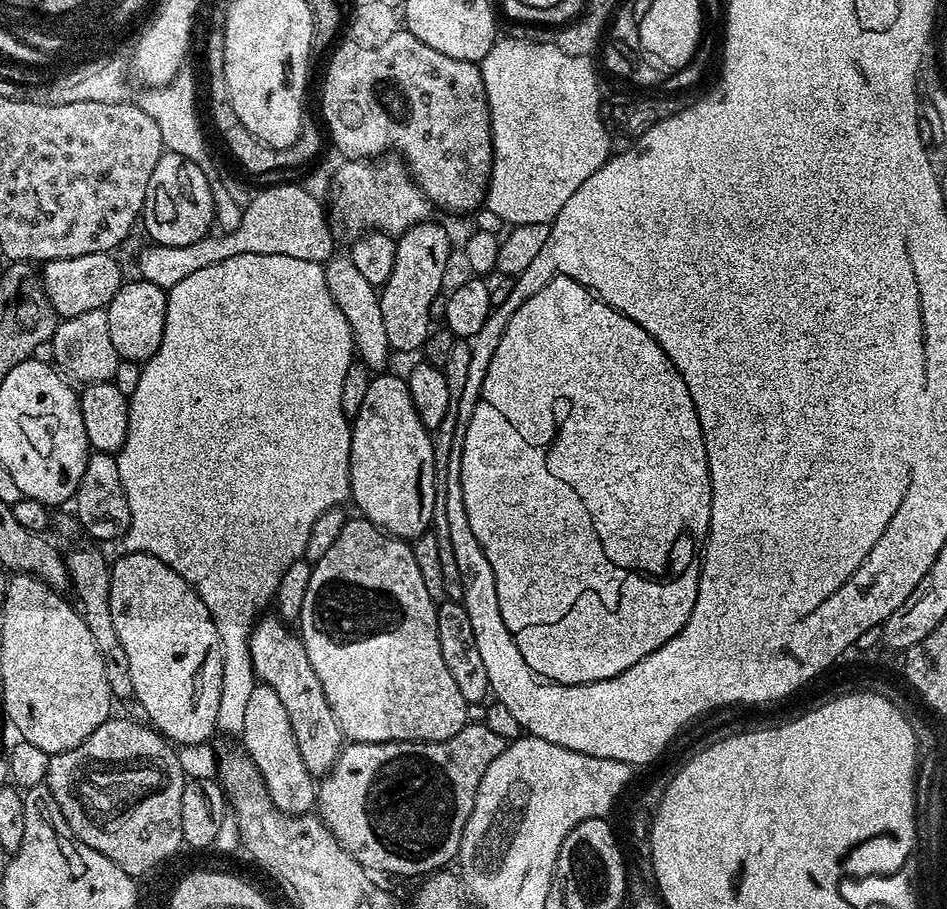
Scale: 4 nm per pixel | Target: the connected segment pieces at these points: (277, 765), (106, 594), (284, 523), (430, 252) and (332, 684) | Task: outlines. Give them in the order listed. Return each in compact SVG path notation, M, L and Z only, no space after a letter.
M259 682L254 686L248 691L250 697L245 708L243 730L240 735L240 741L244 744L243 751L258 766L272 805L279 812L291 816L307 815L316 804L316 780L306 770L302 754L299 753L297 738L294 737L286 706L270 686Z
M76 548L72 553L67 553L68 562L68 581L71 591L76 591L74 595L75 603L78 605L78 611L86 622L86 627L90 629L90 635L98 646L102 654L102 666L106 670L106 678L110 682L110 690L117 701L133 699L132 683L130 682L130 661L126 654L126 649L122 647L122 642L118 638L118 630L114 630L114 614L110 614L110 578L112 570L109 557L104 557L96 548Z
M238 254L234 258L226 258L226 262L214 262L214 266L206 266L203 270L197 270L194 274L182 278L178 286L167 289L168 301L166 302L166 330L162 338L162 346L152 357L146 361L142 367L142 378L138 381L138 390L134 390L128 402L128 437L126 442L115 453L118 462L118 474L122 477L122 486L126 490L126 502L130 502L130 526L126 534L122 537L122 546L124 552L145 552L170 566L206 602L206 610L210 610L210 618L214 618L214 626L218 630L220 639L220 648L225 652L235 652L242 660L248 660L252 647L248 645L248 637L251 636L256 621L260 619L264 608L272 600L272 595L280 588L280 579L288 572L288 567L303 554L308 548L308 543L312 540L312 527L327 514L331 508L339 506L343 500L349 499L352 487L350 486L350 442L352 441L352 425L350 417L342 410L342 382L346 382L346 374L350 366L354 363L354 345L352 342L352 331L350 322L346 322L346 314L338 310L330 290L326 286L326 274L324 265L315 264L314 262L302 262L302 258L286 258L282 254Z
M431 219L410 226L399 233L394 250L394 270L379 289L382 322L386 322L386 338L397 353L416 352L428 340L428 323L432 320L432 303L444 284L448 259L452 256L452 240L440 224Z
M355 518L340 528L340 533L332 540L332 545L320 556L320 561L312 568L308 576L308 585L304 588L304 601L300 604L300 628L298 635L304 641L306 654L314 674L318 674L318 682L322 682L322 694L326 694L326 702L330 702L330 710L334 710L334 718L340 731L349 741L358 744L377 744L391 740L445 740L468 723L468 705L462 698L458 686L450 670L446 670L446 662L442 662L442 646L438 646L438 622L436 621L437 601L430 598L426 590L426 582L418 571L418 562L414 562L412 544L391 536L369 520Z

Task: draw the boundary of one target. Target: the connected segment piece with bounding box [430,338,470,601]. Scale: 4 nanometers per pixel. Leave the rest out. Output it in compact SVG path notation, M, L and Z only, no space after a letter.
M460 338L456 345L448 352L448 357L442 361L446 386L450 386L450 406L446 410L446 418L442 418L442 426L435 429L434 443L434 470L436 471L436 501L430 531L438 538L438 554L442 557L442 578L446 582L446 594L450 600L463 601L464 579L458 574L458 562L454 562L454 550L450 542L450 525L446 518L446 481L448 481L448 459L450 446L454 442L454 434L458 426L458 402L462 402L462 390L466 387L466 373L470 370L470 343L467 339Z

